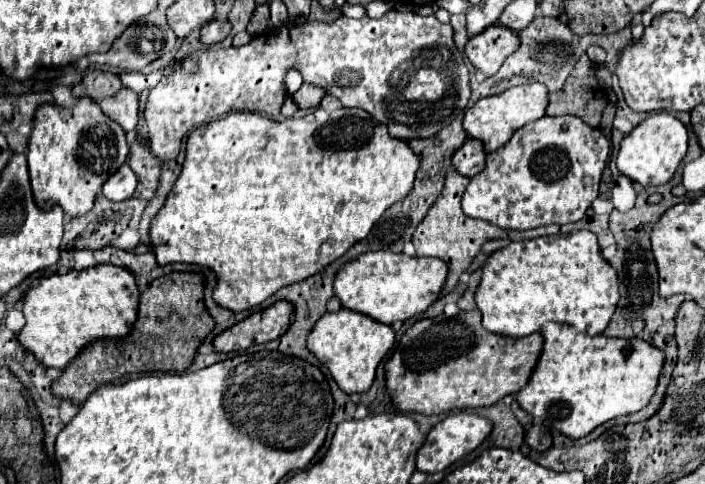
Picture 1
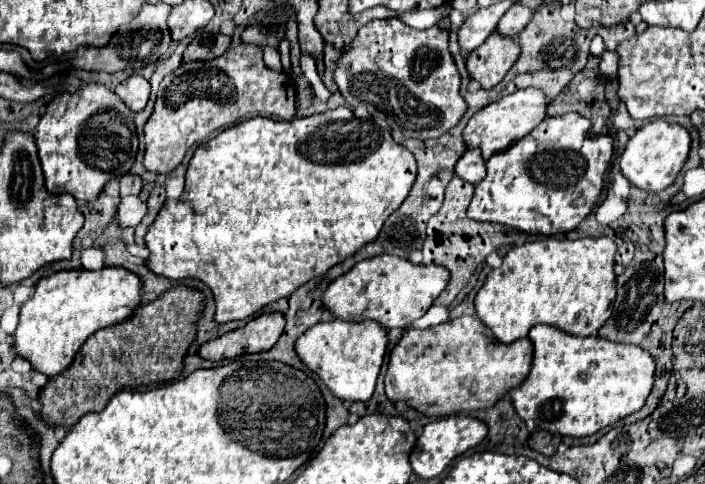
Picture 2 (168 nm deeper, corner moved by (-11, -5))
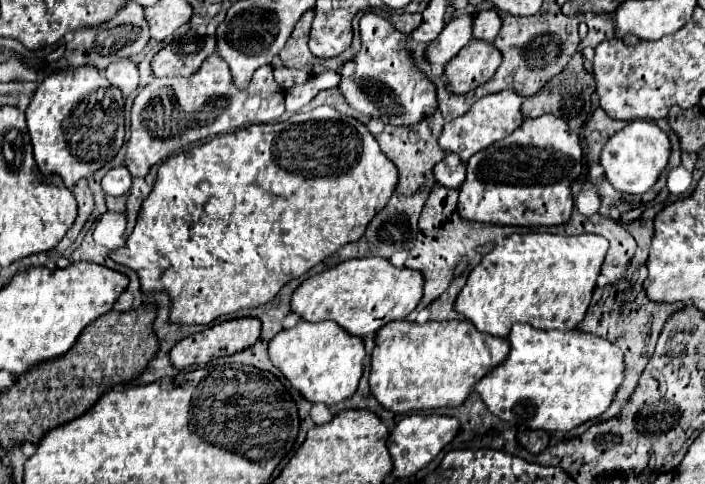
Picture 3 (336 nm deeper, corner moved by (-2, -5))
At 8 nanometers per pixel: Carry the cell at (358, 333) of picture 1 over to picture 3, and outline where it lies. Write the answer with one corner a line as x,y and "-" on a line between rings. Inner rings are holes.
299,322
275,336
269,344
271,360
281,374
297,388
309,402
321,402
333,406
351,398
363,376
363,360
367,356
365,342
359,336
351,336
335,322

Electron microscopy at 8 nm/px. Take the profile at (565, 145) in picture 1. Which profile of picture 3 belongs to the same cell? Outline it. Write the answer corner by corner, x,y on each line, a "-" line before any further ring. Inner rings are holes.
543,114
539,118
525,118
523,124
507,138
495,142
491,148
477,152
467,162
467,180
459,188
457,212
465,220
499,224
499,226
561,226
573,212
573,182
583,172
583,144
581,136
569,130
569,124
555,116

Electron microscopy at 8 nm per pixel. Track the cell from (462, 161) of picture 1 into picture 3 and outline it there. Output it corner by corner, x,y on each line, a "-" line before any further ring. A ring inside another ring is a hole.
449,152
437,166
435,166
435,180
447,188
459,188
467,178
467,164

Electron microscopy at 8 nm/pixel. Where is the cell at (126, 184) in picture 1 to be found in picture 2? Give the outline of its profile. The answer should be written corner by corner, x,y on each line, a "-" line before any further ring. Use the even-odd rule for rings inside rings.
126,174
120,178
120,196
138,196
142,190
142,180
136,174

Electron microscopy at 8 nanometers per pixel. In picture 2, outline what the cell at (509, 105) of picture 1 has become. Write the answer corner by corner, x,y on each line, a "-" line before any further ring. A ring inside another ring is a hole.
526,88
514,94
508,94
488,106
484,106
482,110
478,110
466,124
462,136
464,136
464,144
468,148
480,148
482,158
488,160
492,154
506,150
510,144
514,144
516,140
524,138
528,132
532,132
542,120
546,118
546,96
544,92
536,90
536,88

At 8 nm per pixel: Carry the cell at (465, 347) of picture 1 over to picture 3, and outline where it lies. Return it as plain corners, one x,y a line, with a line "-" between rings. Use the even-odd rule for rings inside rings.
395,320
377,334
369,386
377,402
395,414
461,406
475,384
507,356
509,340
483,336
469,320
431,320
427,324

